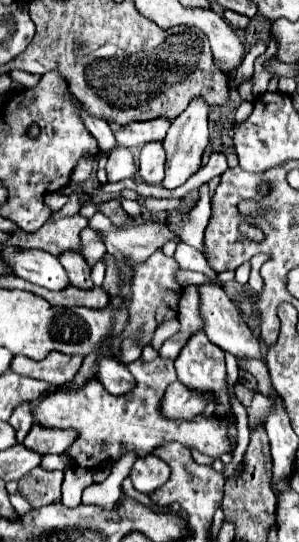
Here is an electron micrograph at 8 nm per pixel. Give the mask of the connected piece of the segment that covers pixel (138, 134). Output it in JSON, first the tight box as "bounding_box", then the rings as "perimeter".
{"bounding_box":[110,118,170,148],"perimeter":[[[162,118],[148,120],[148,122],[130,122],[124,126],[110,122],[110,128],[120,146],[136,148],[136,146],[144,146],[154,140],[164,140],[164,136],[170,128],[170,122],[162,120]]]}

